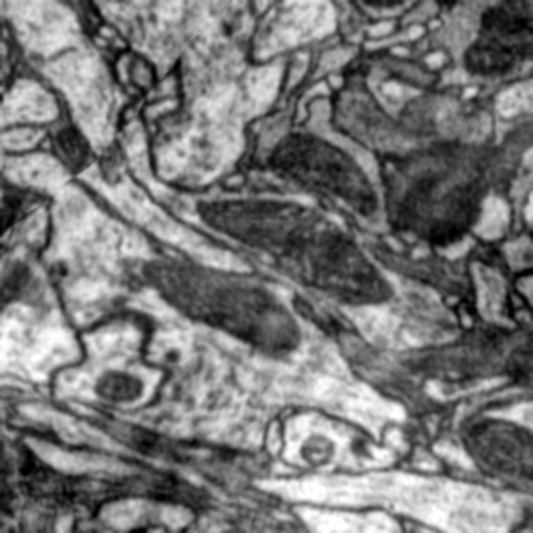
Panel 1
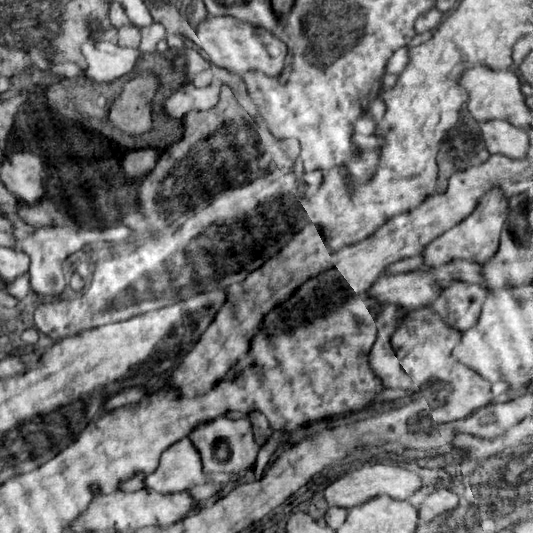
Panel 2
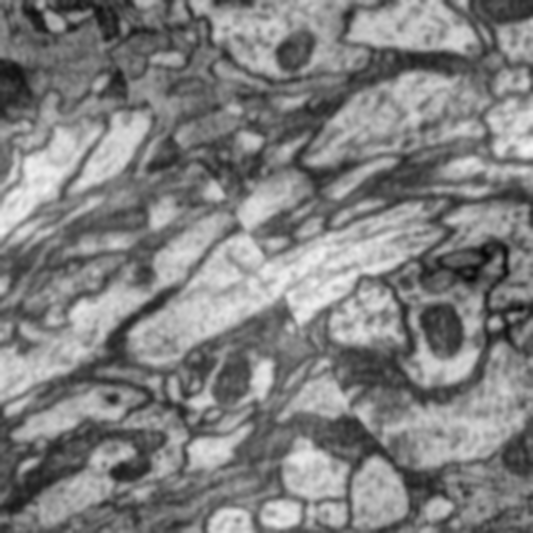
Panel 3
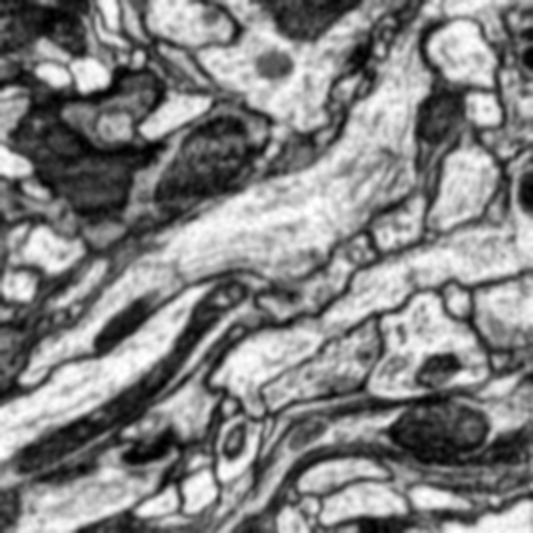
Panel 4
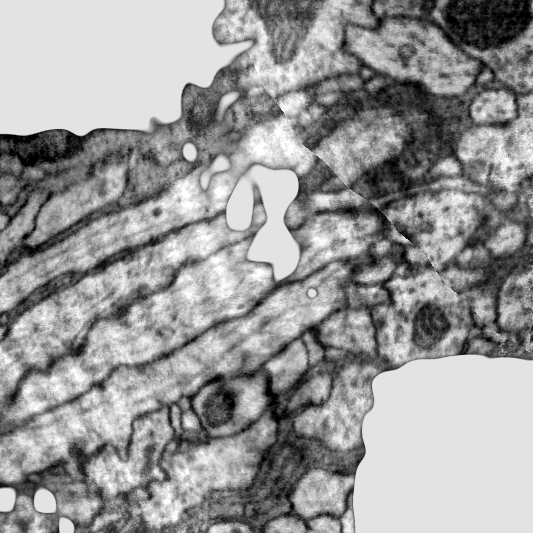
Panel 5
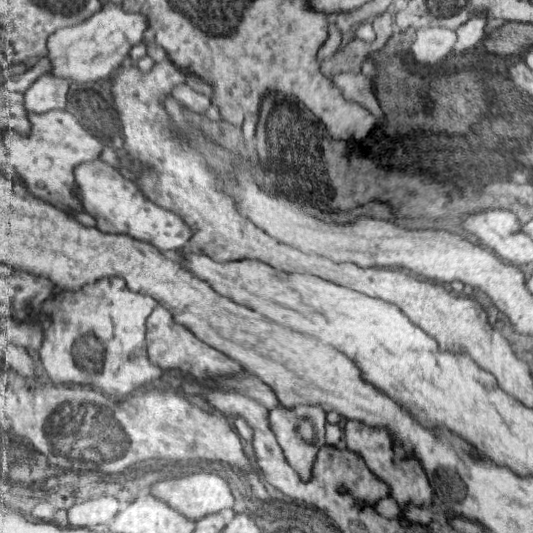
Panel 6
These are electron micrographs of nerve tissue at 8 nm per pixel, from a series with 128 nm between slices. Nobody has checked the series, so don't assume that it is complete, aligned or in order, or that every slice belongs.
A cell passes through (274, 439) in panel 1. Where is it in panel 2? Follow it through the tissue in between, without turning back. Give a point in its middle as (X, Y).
(261, 428)

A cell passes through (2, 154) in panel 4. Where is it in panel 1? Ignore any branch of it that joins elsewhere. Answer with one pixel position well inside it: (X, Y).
(495, 213)

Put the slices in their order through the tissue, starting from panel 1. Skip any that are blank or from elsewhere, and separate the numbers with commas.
1, 2, 4, 6, 5, 3

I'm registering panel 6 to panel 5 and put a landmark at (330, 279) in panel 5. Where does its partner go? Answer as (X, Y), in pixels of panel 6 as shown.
(193, 292)

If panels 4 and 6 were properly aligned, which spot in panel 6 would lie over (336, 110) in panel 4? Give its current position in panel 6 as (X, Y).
(197, 124)

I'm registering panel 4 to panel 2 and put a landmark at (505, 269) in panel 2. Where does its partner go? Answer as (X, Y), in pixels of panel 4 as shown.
(488, 253)

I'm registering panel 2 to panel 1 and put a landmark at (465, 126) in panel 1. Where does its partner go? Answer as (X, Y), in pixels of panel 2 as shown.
(74, 120)

